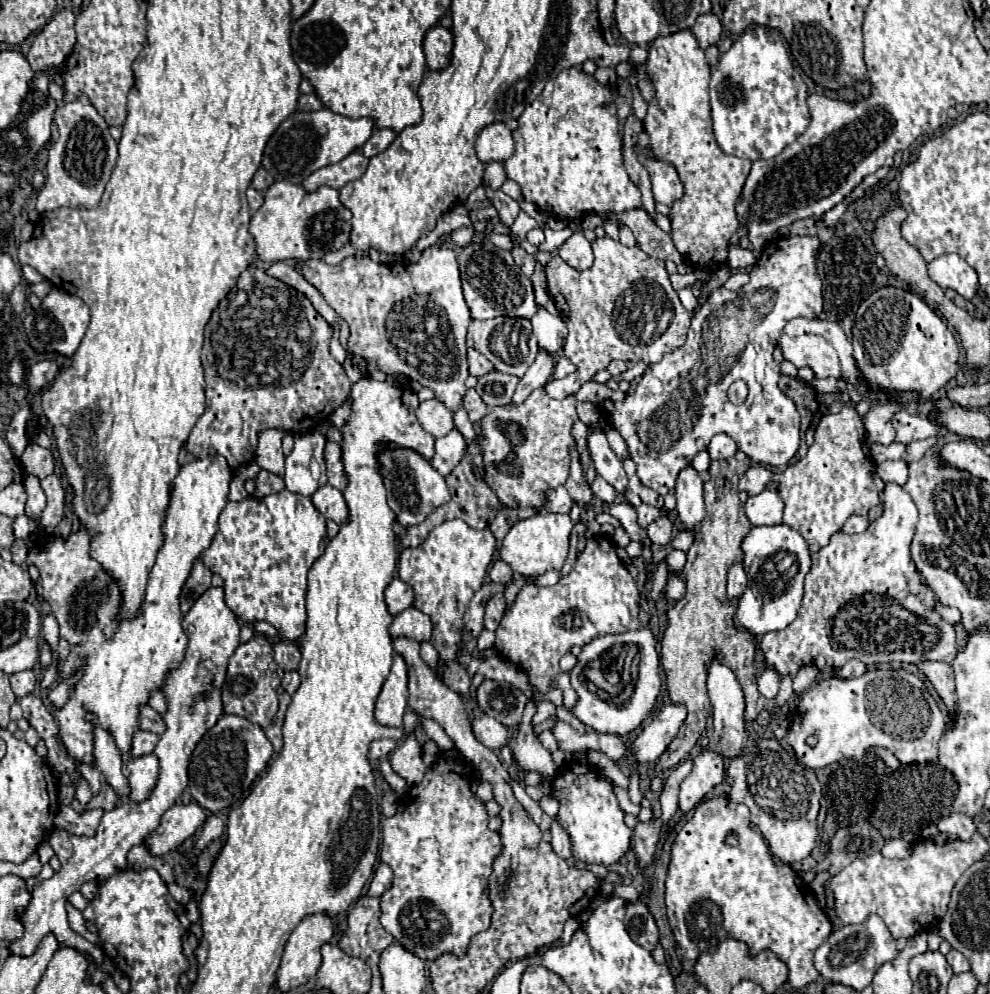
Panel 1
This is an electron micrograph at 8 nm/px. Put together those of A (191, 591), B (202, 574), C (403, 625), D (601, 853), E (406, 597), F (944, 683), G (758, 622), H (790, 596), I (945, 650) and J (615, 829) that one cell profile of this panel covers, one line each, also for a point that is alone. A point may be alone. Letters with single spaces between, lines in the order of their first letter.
A B
C
D J
E
F
G H
I

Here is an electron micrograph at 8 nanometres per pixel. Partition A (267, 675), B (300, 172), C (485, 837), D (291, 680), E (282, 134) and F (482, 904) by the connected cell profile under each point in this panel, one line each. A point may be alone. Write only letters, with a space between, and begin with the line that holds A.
A
B E
C F
D

